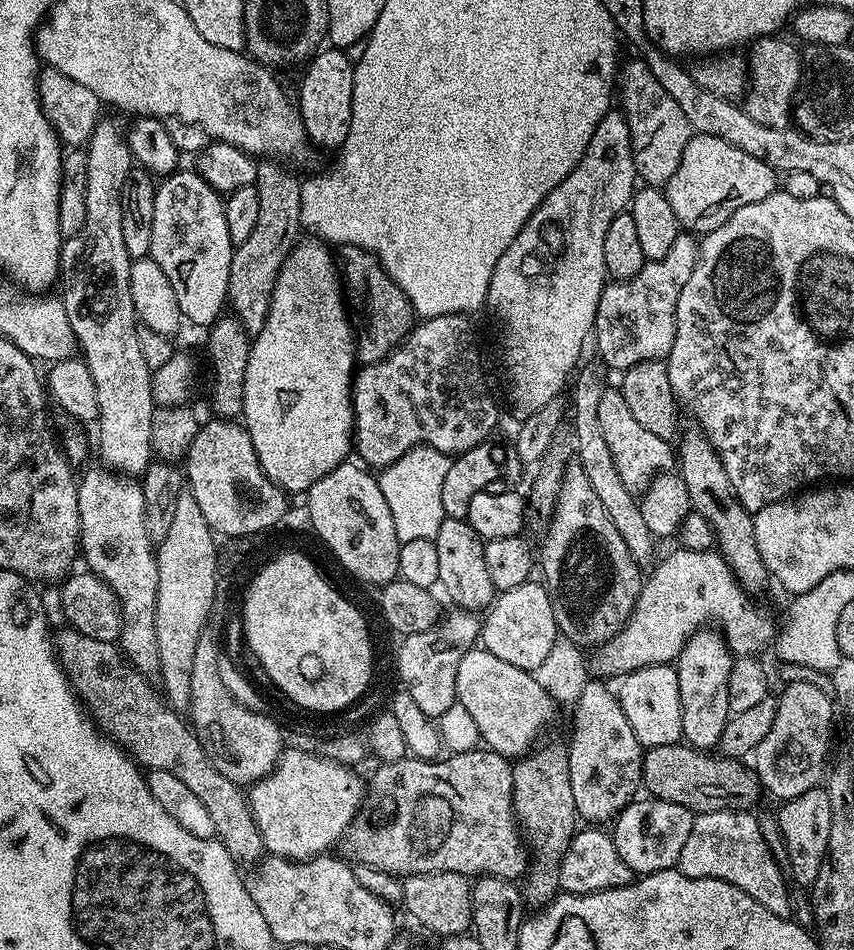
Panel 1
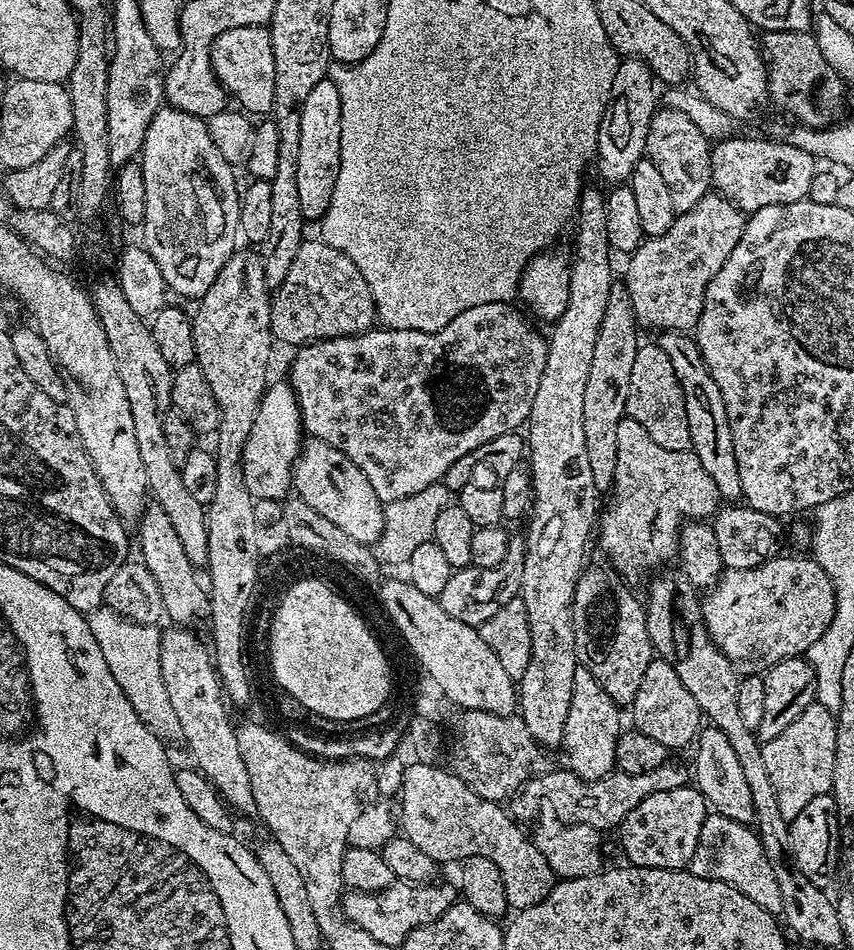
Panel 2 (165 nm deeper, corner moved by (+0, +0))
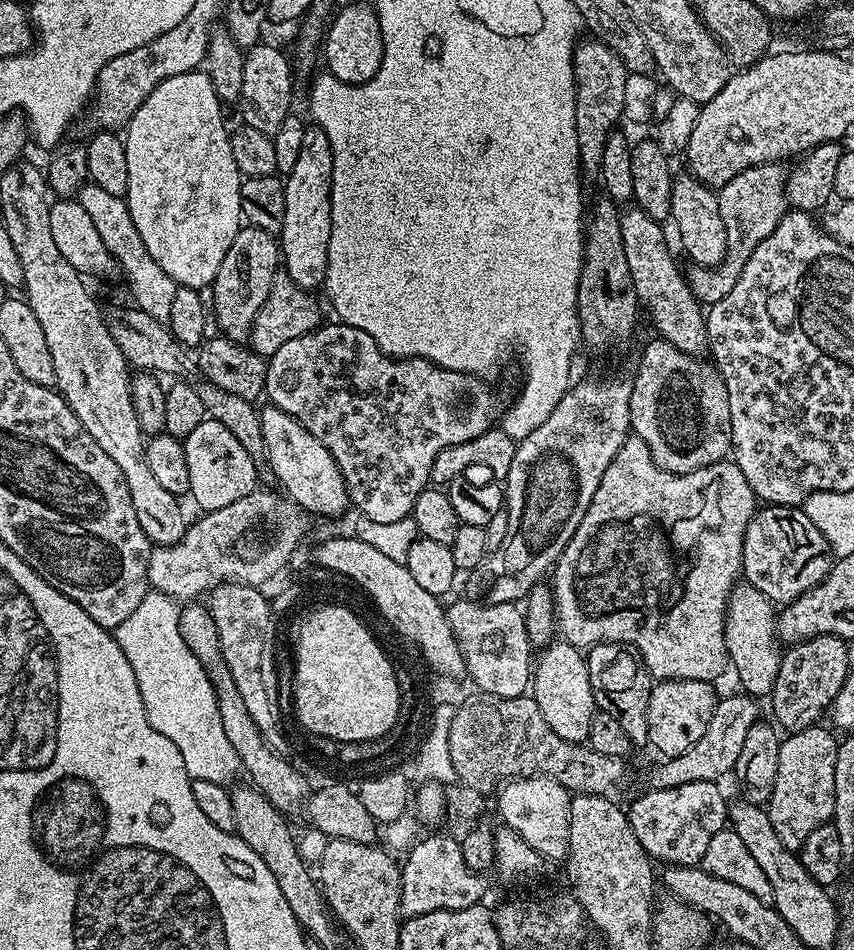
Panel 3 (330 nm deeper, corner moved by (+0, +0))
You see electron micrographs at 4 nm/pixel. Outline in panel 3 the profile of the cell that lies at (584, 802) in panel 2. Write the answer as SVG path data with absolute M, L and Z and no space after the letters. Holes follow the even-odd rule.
M747 694L728 696L717 699L716 713L710 718L710 726L706 726L706 734L690 746L680 756L670 756L661 759L649 774L649 785L652 788L673 788L686 786L686 782L717 782L723 781L723 776L735 769L738 754L742 754L742 746L746 743L746 734L758 722L756 716L757 701Z

